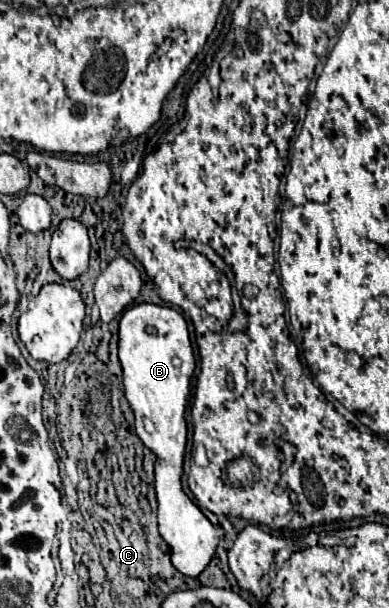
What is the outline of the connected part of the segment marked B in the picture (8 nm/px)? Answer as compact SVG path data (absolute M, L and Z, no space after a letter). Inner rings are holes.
M134 304L130 306L120 318L120 332L118 332L118 358L124 370L124 394L130 402L134 416L136 416L136 434L156 454L154 474L156 474L156 498L158 498L158 528L160 536L168 542L172 550L172 564L184 576L198 576L214 556L218 546L218 532L212 522L200 512L200 508L184 494L182 490L182 462L186 450L186 420L184 418L187 400L191 393L191 378L194 374L194 354L190 346L190 336L186 320L174 308L158 306L158 304ZM146 326L154 326L156 334L146 334Z

